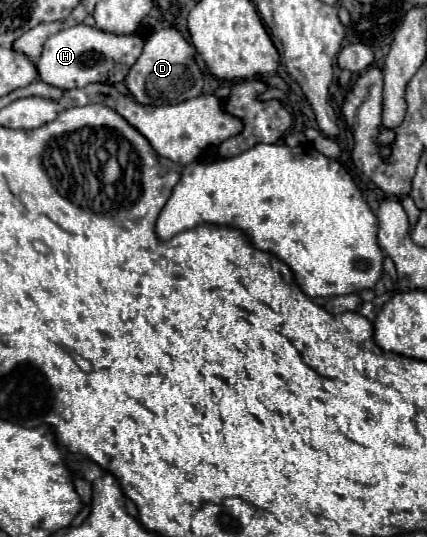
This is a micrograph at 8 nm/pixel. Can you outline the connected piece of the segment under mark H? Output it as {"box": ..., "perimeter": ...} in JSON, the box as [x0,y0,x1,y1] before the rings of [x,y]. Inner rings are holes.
{"box":[36,25,144,89],"perimeter":[[[88,25],[62,29],[56,35],[48,37],[48,41],[44,43],[44,51],[36,63],[38,77],[40,81],[58,89],[76,89],[86,87],[88,83],[118,83],[124,79],[124,71],[128,73],[128,69],[138,59],[142,45],[144,39],[140,35],[108,35]]]}

